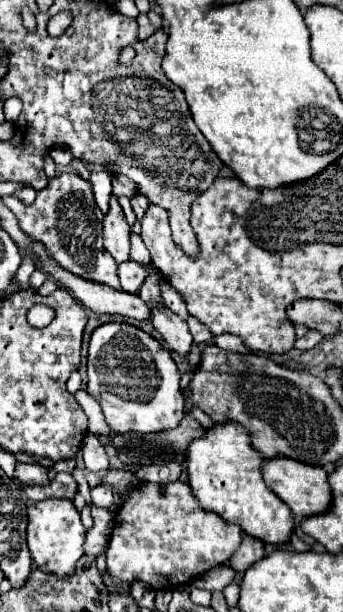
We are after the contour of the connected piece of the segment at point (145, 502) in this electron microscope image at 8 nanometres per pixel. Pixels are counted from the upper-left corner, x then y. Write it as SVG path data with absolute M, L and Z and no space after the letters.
M176 480L164 486L142 484L130 492L114 520L114 532L106 548L110 576L122 582L142 580L156 590L174 590L220 564L226 564L238 550L242 530L226 524L216 512L200 508L190 486Z

